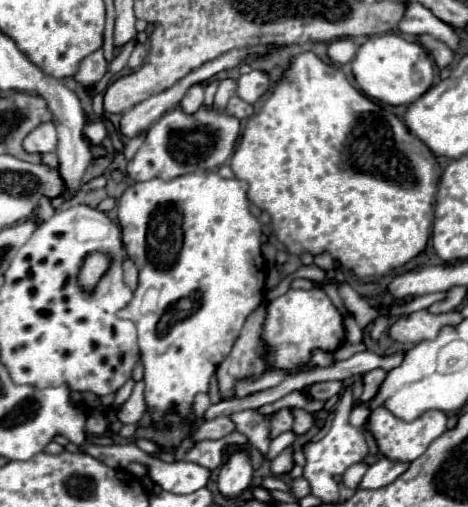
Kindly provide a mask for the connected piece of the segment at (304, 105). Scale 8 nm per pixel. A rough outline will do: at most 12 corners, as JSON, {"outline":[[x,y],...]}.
{"outline":[[313,52],[231,170],[295,256],[427,248],[441,166]]}

